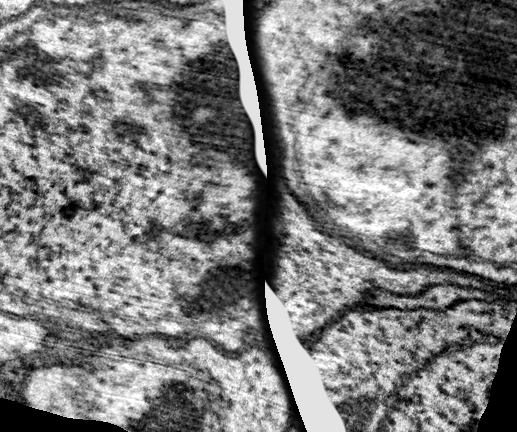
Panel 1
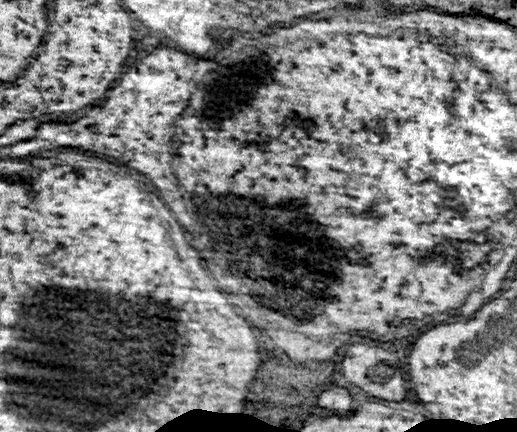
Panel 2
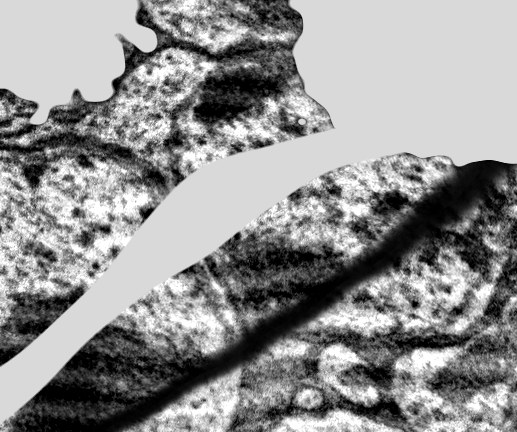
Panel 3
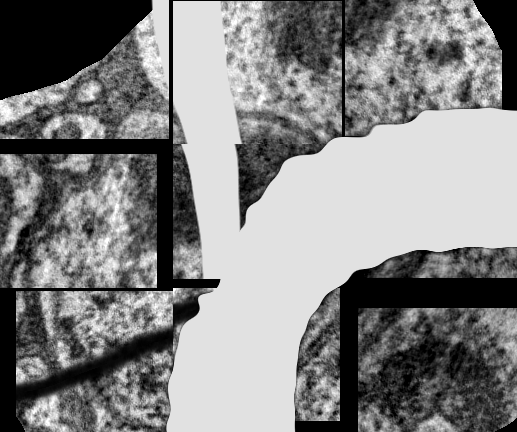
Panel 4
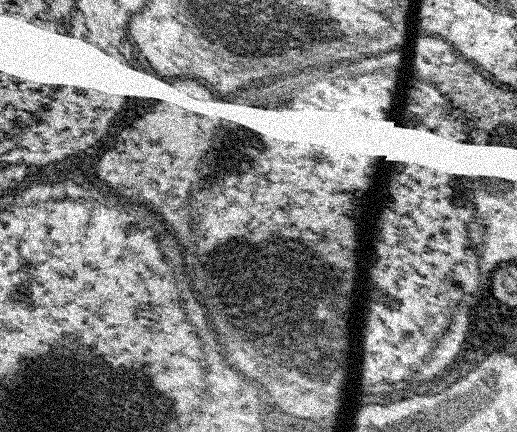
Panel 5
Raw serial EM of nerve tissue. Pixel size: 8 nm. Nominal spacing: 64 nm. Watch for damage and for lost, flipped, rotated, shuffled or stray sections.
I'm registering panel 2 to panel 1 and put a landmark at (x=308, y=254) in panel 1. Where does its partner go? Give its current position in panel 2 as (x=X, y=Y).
(x=143, y=147)

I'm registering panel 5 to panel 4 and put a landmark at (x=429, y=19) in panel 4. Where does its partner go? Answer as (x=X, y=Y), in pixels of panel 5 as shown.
(x=17, y=328)

